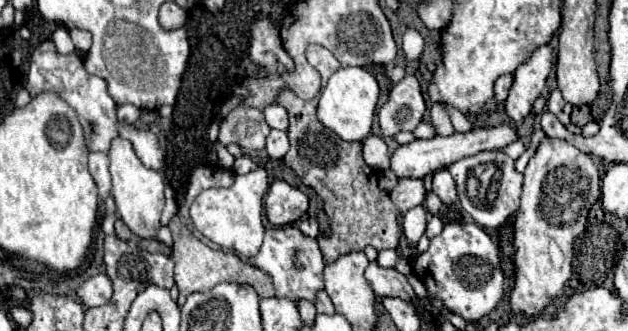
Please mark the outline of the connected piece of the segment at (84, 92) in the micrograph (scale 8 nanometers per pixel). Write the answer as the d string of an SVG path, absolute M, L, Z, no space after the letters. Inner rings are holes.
M51 40L41 42L31 56L29 74L27 74L27 90L31 92L31 96L39 94L41 90L51 90L57 96L61 96L69 106L73 106L79 114L79 120L87 138L87 148L91 152L95 150L109 152L111 140L121 134L123 122L119 122L115 116L115 102L107 94L107 84L103 82L103 78L89 76L83 66L83 60L77 54L67 54L67 56L57 54Z

